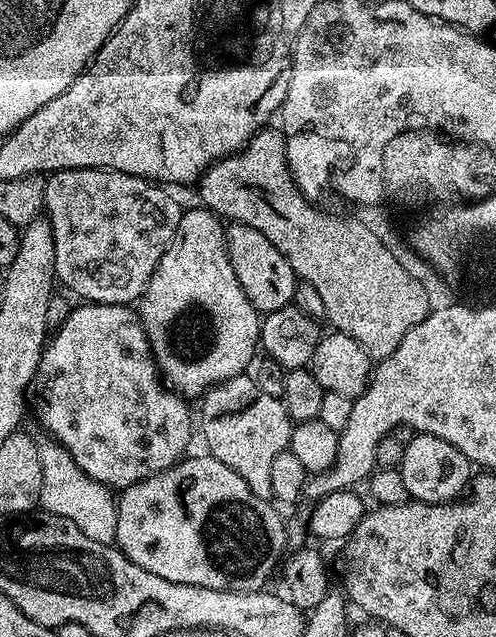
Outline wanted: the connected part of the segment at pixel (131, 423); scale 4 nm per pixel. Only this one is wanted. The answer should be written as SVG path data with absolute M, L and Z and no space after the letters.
M82 303L79 306L79 309L78 306L71 308L63 325L53 330L52 336L47 340L34 380L30 382L28 405L32 410L32 417L34 413L35 419L50 432L47 434L54 441L66 449L80 471L86 472L92 480L109 486L111 490L121 491L127 489L129 485L136 484L137 481L143 481L158 473L163 473L187 456L188 450L186 448L190 445L190 409L186 405L189 404L187 398L175 393L173 389L164 384L158 371L158 364L154 361L154 352L150 349L142 322L133 308L125 305L99 305L97 303Z

